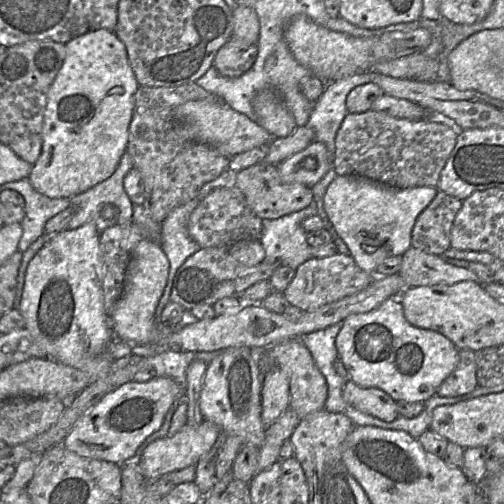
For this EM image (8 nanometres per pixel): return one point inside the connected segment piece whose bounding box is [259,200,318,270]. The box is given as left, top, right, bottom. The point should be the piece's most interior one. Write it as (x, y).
(284, 239)

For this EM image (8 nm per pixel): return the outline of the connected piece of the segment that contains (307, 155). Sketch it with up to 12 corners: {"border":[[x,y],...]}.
{"border":[[313,140],[277,167],[283,182],[312,187],[332,169]]}

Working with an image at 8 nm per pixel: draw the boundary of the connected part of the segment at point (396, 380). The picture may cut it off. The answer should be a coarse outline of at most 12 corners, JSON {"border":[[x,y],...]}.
{"border":[[399,299],[352,314],[336,338],[348,379],[425,402],[459,362]]}

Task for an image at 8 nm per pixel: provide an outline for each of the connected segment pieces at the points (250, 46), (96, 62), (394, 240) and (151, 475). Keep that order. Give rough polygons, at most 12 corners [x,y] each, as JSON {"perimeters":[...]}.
{"perimeters":[[[231,35],[212,65],[223,76],[251,68],[257,43]],[[124,43],[65,44],[29,180],[50,198],[110,177],[139,83]],[[336,175],[323,208],[375,273],[411,247],[437,192]],[[203,420],[151,442],[138,461],[150,486],[198,463],[219,428]]]}

